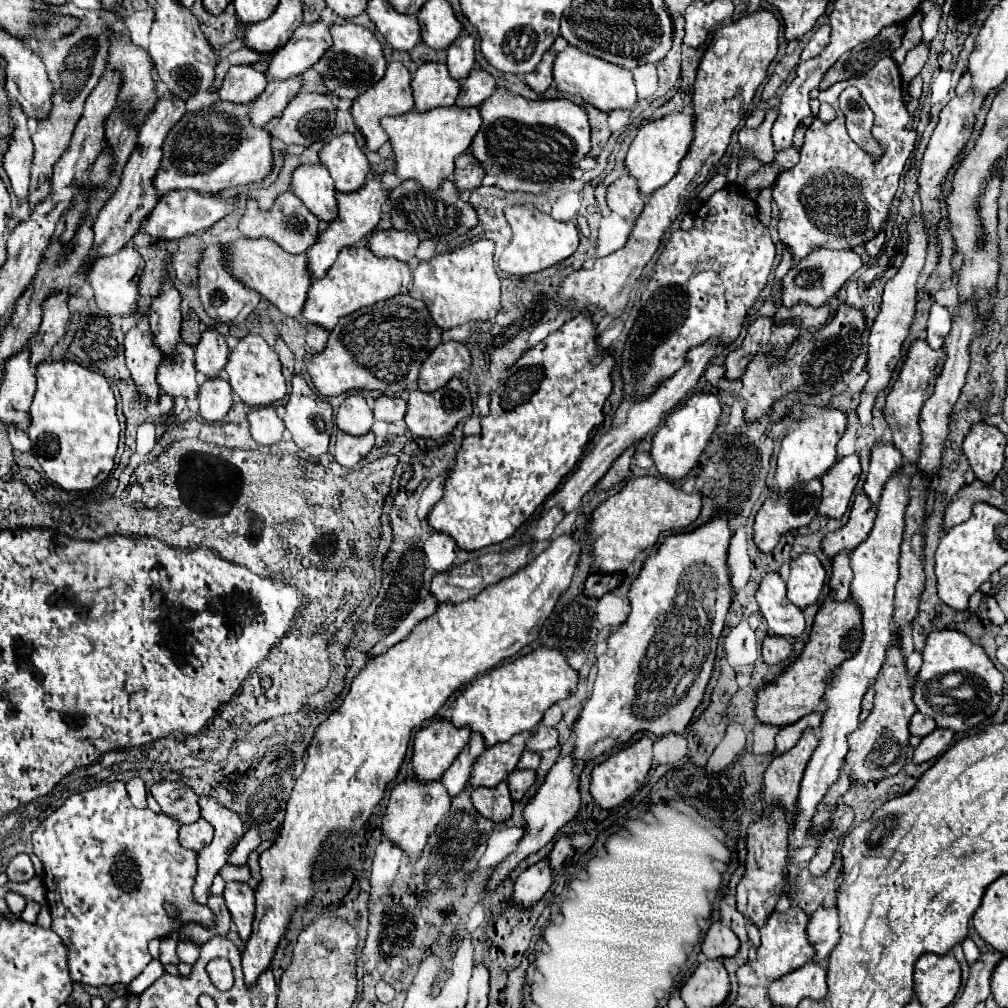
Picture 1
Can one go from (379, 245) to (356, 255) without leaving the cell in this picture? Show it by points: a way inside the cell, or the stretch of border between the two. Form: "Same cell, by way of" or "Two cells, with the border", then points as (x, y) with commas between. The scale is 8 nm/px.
Two cells, with the border (365, 240), (367, 246), (369, 247), (369, 250), (373, 252), (375, 256), (381, 258), (392, 258), (402, 260), (403, 262), (409, 263)

